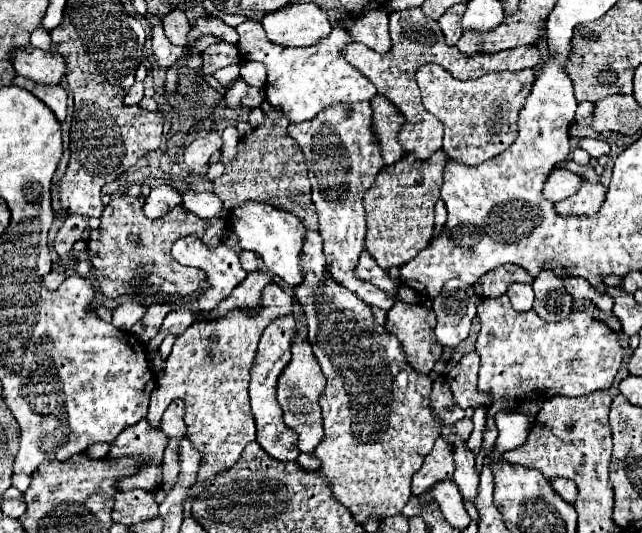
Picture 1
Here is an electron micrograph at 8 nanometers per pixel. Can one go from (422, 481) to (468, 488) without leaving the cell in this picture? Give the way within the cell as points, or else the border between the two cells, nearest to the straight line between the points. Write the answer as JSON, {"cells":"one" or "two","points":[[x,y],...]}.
{"cells":"two","points":[[452,479],[452,476],[455,472],[453,444]]}

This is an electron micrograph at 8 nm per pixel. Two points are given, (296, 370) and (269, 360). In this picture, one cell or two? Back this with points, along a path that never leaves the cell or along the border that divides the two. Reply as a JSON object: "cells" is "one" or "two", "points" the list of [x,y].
{"cells":"two","points":[[298,332],[293,337],[291,343],[291,360],[278,378],[277,401],[283,410],[284,422],[297,434],[297,445],[300,450]]}

